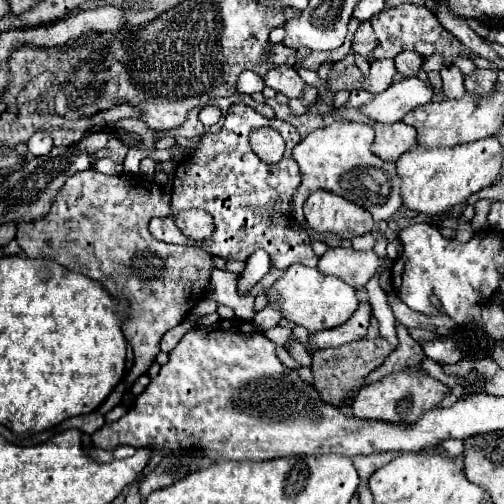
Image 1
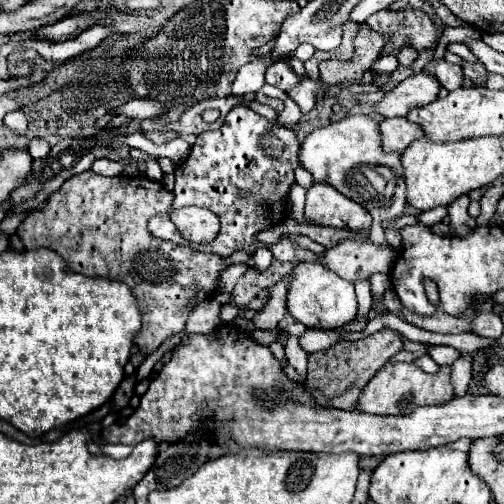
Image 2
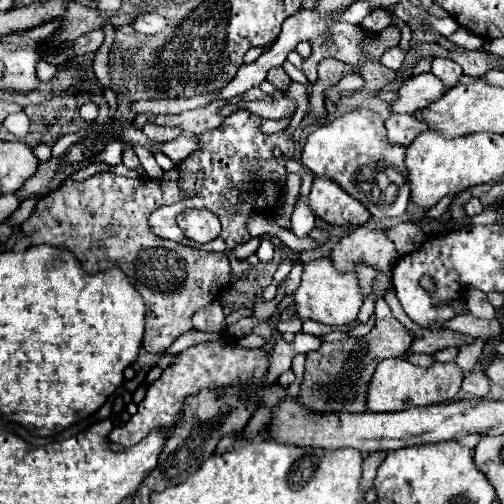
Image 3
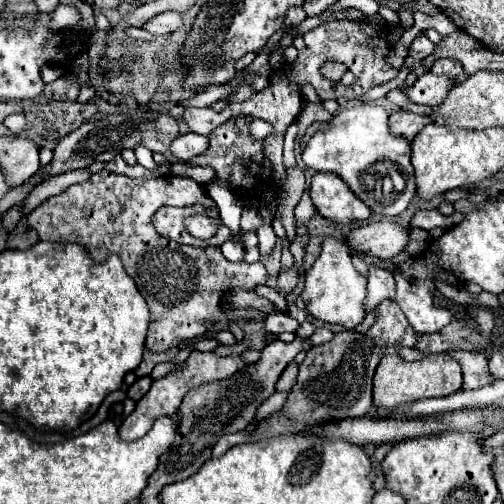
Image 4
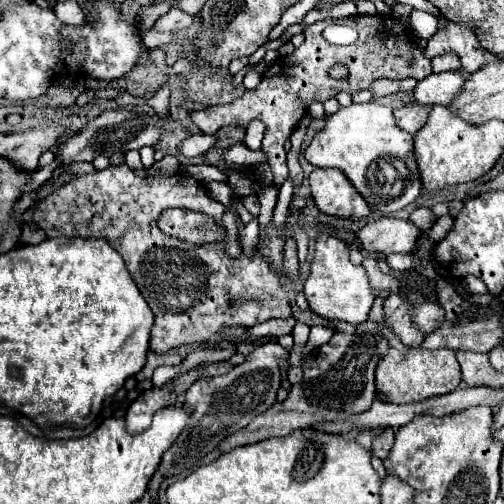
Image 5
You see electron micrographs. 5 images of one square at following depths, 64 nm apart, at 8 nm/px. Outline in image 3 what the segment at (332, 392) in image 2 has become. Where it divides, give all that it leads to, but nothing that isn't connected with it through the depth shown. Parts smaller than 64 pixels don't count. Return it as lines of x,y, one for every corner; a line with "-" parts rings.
374,294
375,324
364,338
348,338
342,342
324,342
320,350
306,354
306,374
300,386
300,402
316,412
364,412
366,392
374,368
394,356
402,356
412,342
408,330
394,320
388,304

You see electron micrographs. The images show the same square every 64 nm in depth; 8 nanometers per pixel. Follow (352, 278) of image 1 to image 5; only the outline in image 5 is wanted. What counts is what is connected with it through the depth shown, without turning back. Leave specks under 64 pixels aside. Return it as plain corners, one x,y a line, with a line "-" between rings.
378,218
356,232
356,238
364,250
380,254
408,254
412,252
418,236
420,230
410,220
398,218

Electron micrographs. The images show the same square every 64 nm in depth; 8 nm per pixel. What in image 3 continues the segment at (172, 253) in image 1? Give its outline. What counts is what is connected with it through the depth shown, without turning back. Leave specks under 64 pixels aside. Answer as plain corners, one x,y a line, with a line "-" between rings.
100,172
90,176
88,180
74,182
66,180
60,188
50,192
48,196
40,198
34,212
30,218
20,226
22,232
30,238
32,246
38,244
50,244
56,248
66,248
70,250
82,264
84,272
102,272
112,268
116,264
126,278
136,286
138,294
142,296
146,304
146,330
144,330
144,340
142,346
146,352
152,354
164,354
166,348
184,332
194,330
192,328
192,314
212,302
216,298
216,290
236,282
230,274
230,262
226,254
216,254
216,252
202,252
194,250
188,246
180,246
176,242
158,238
150,228
148,228
148,216
166,204
174,204
182,200
184,192
178,190
176,182
164,182
164,180
150,180
150,178
122,178
112,172

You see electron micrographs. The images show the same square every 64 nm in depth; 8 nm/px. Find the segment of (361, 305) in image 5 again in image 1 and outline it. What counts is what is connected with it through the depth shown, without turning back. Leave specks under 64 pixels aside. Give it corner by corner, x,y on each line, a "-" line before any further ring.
302,264
288,266
286,272
266,290
266,296
268,304
276,306
282,312
282,318
306,328
310,334
344,324
358,308
356,290
352,286
336,276
324,276
316,268
308,268

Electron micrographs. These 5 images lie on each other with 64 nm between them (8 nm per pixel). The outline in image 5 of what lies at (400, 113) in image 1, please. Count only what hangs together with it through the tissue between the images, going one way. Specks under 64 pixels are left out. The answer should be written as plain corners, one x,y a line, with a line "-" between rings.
440,72
430,74
424,80
420,80
414,88
414,100
418,104
448,104
454,96
458,96
462,84
466,80
464,72

